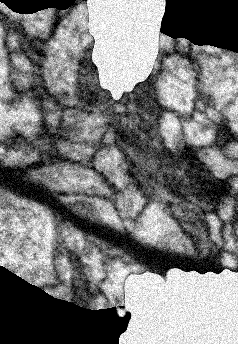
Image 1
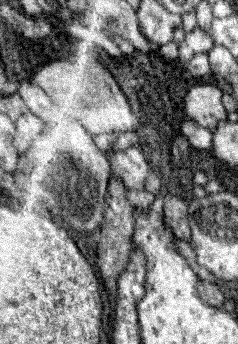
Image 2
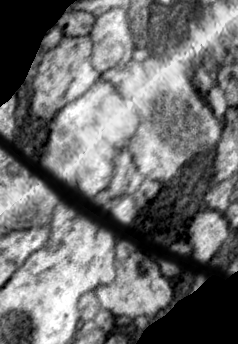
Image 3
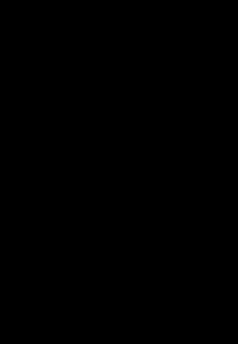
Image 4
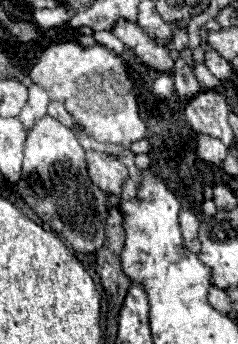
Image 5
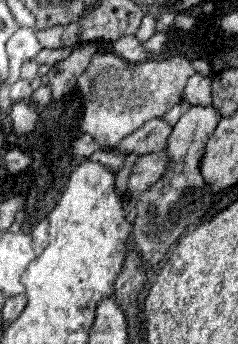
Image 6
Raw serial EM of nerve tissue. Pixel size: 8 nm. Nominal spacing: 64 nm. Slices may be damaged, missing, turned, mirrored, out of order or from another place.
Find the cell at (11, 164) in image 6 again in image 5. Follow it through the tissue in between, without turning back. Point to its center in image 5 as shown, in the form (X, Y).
(209, 149)

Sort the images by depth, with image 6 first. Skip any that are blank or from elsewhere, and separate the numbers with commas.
6, 3, 5, 2, 1

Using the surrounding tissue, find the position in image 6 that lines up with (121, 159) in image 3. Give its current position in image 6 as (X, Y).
(132, 150)

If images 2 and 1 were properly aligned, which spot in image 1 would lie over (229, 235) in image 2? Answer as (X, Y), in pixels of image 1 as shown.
(84, 61)

